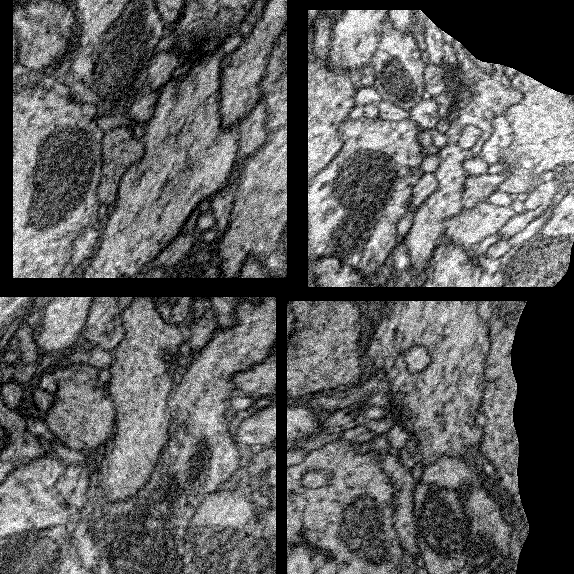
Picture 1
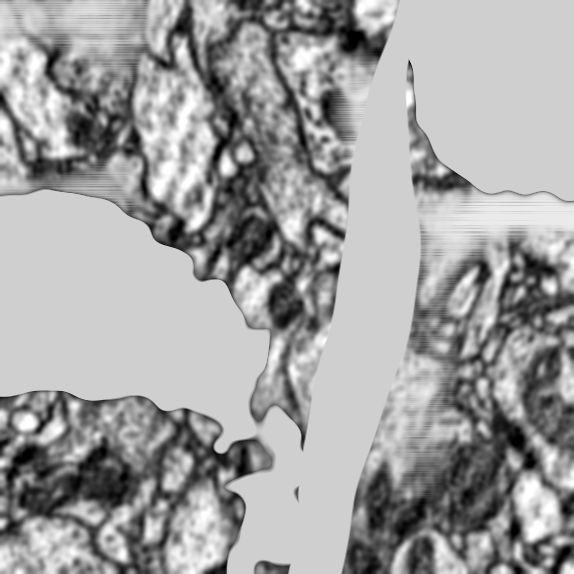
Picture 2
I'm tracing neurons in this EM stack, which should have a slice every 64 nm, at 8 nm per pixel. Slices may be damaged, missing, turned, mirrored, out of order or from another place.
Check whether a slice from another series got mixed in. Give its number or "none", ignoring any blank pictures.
none

